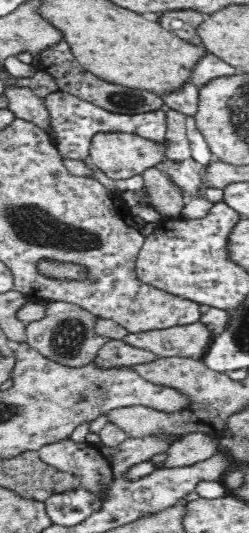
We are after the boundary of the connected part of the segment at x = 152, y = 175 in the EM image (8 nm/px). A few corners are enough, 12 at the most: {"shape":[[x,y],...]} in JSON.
{"shape":[[160,169],[141,174],[149,202],[161,217],[178,219],[182,189]]}

